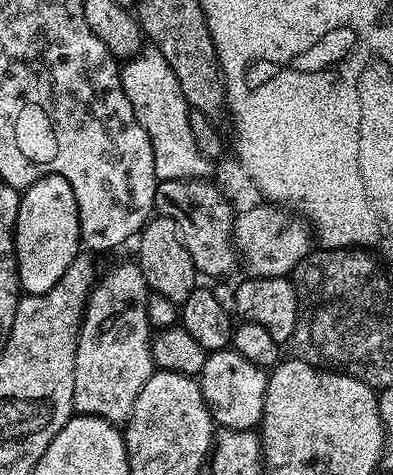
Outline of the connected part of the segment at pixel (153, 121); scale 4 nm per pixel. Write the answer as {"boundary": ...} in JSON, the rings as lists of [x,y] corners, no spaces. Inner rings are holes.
{"boundary":[[[151,46],[141,47],[135,56],[123,61],[120,81],[142,130],[146,130],[150,138],[157,181],[211,177],[213,161],[198,154],[198,146],[194,146],[194,137],[190,134],[190,109],[182,94],[182,86],[178,86],[174,70],[170,70],[160,51]]]}

